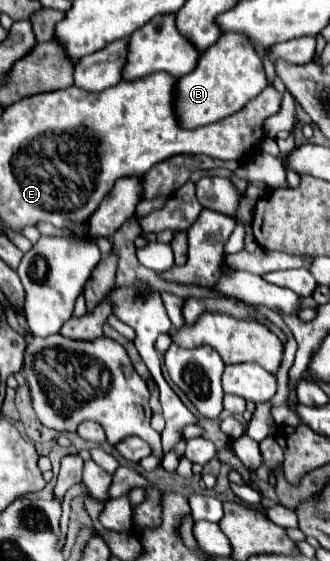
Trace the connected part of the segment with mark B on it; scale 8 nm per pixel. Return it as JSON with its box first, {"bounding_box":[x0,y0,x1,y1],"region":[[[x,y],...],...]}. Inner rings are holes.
{"bounding_box":[174,32,266,130],"region":[[[226,32],[218,38],[214,46],[210,46],[204,54],[200,54],[198,66],[176,82],[174,112],[178,124],[182,128],[192,130],[218,122],[242,110],[264,88],[266,88],[266,74],[264,74],[260,54],[244,36]]]}

